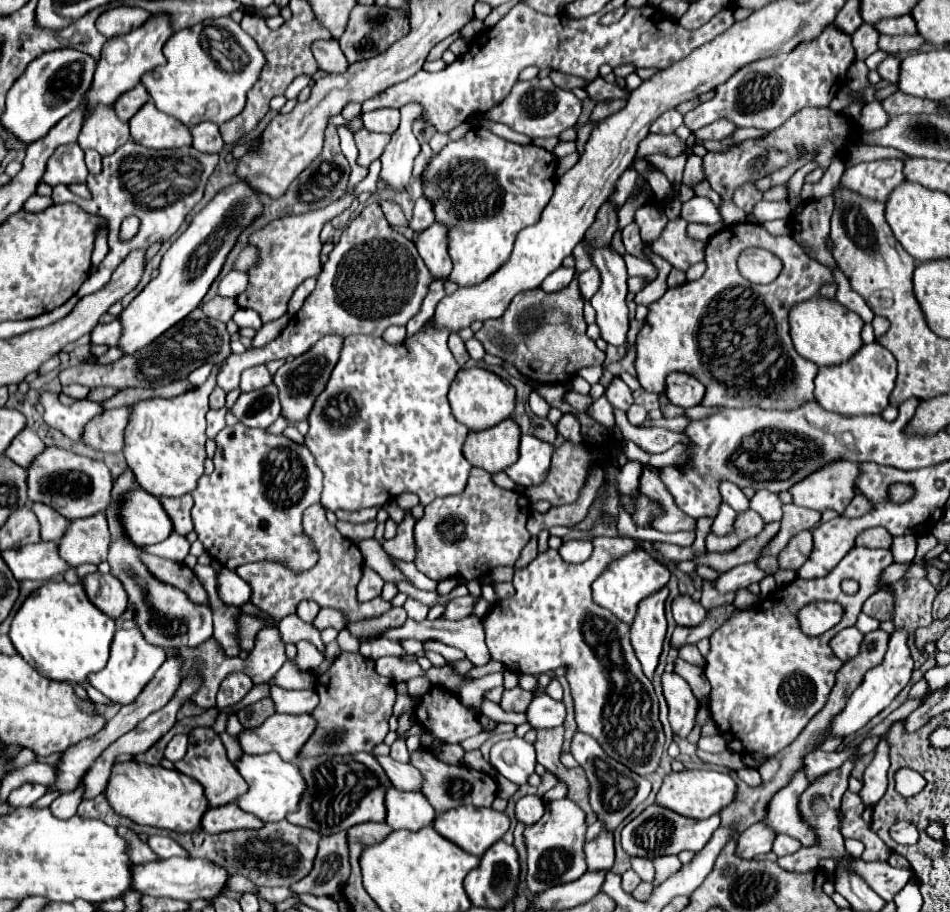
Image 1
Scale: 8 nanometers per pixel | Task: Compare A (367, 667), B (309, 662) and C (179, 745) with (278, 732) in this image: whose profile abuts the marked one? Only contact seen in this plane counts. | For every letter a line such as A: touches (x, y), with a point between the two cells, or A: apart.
A: touches (309, 736)
B: apart
C: apart

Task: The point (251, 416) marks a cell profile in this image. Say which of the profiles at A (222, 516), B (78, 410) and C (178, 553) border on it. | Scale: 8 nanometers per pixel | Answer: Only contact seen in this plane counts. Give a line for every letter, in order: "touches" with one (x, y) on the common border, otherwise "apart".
A: touches (251, 427)
B: apart
C: apart

